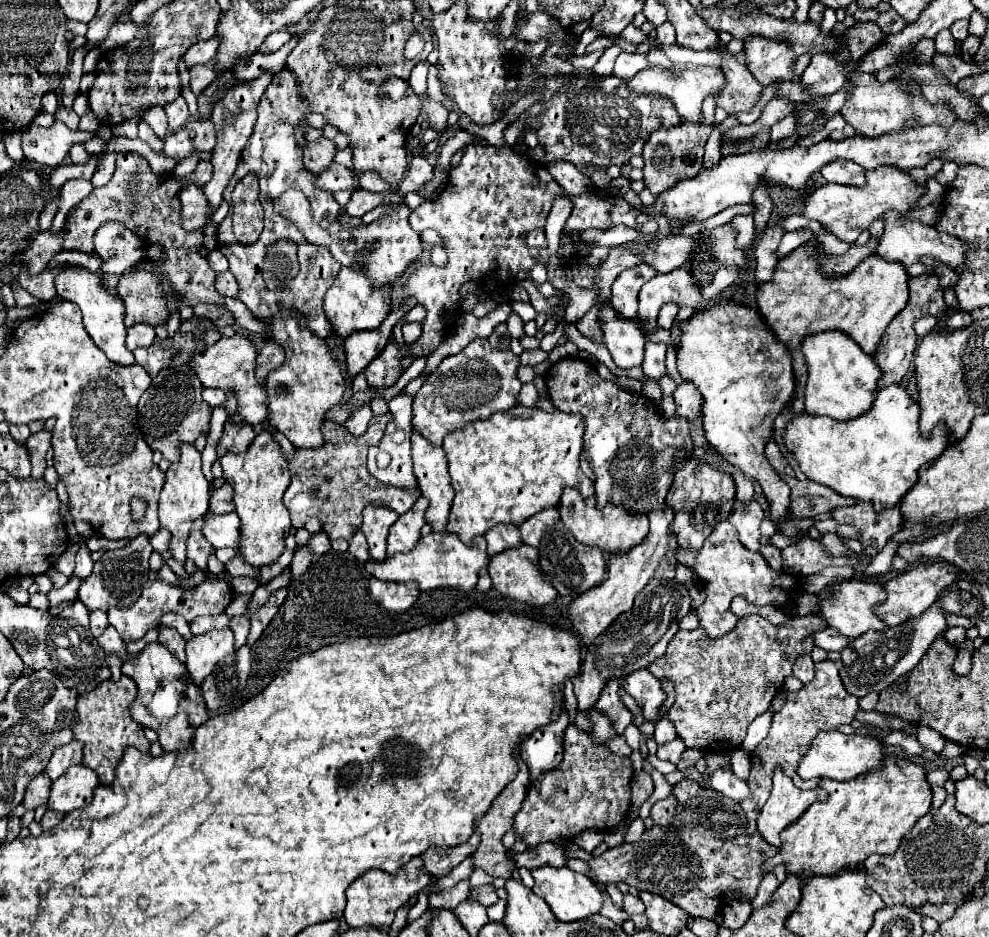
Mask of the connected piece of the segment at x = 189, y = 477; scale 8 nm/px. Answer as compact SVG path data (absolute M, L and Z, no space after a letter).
M181 443L181 459L179 463L173 463L165 473L165 485L161 489L159 497L159 521L161 527L169 529L173 533L171 539L171 553L179 563L185 563L185 541L189 537L191 525L197 517L203 517L209 509L209 481L205 479L201 471L201 453L191 443Z

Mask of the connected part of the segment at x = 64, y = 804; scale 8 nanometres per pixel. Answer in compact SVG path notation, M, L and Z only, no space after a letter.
M83 763L73 765L65 775L61 775L53 783L47 807L59 813L69 813L73 809L87 807L91 803L93 789L97 785L99 785L99 777L95 775L95 771L91 771Z

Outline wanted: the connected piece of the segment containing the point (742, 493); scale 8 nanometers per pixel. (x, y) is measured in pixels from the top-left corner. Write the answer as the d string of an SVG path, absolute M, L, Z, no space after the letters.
M743 473L733 475L733 481L735 481L735 489L737 489L737 495L735 495L737 501L741 501L741 503L749 503L751 497L753 497L753 485L751 485L751 481L745 479Z

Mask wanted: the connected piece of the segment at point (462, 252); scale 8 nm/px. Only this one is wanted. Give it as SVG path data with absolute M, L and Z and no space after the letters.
M467 145L467 147L463 147L463 157L461 157L459 165L455 165L451 169L449 181L447 181L445 189L439 193L439 197L435 197L433 201L425 201L409 215L409 223L411 223L413 231L435 229L441 235L443 245L445 245L447 255L449 255L449 261L445 267L431 267L431 263L423 263L421 267L417 267L415 271L409 273L409 277L403 285L403 293L401 293L403 301L415 299L427 311L425 319L421 321L423 323L421 337L413 343L399 345L395 341L395 337L391 335L385 349L365 369L365 377L367 377L367 383L371 387L395 385L403 373L401 361L405 355L411 353L415 359L425 359L429 353L433 353L445 341L449 327L459 319L461 301L469 293L475 293L477 289L485 289L491 295L493 293L507 293L515 287L517 275L521 271L529 273L537 263L543 263L543 265L549 263L547 247L539 249L537 257L531 257L531 247L527 245L527 233L533 229L545 227L545 221L547 221L547 215L551 211L555 197L569 197L571 199L571 195L565 193L565 189L549 175L545 166L526 160L522 155L515 153L511 146Z

